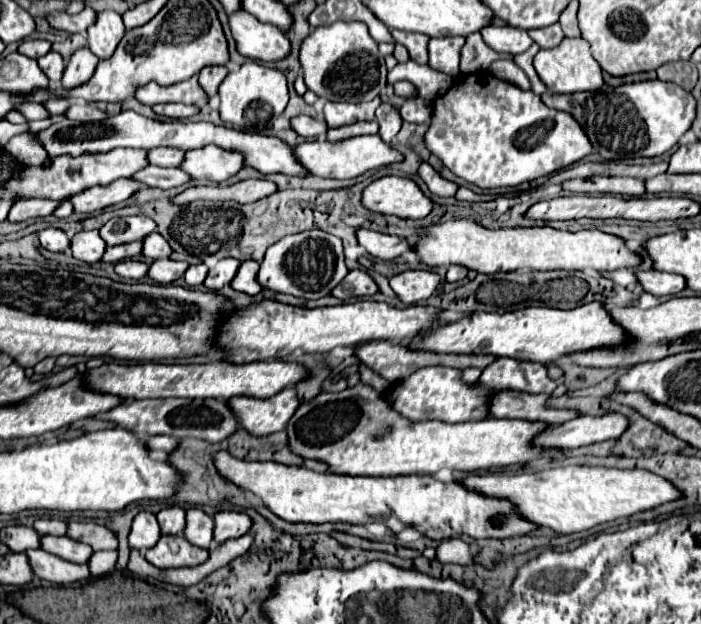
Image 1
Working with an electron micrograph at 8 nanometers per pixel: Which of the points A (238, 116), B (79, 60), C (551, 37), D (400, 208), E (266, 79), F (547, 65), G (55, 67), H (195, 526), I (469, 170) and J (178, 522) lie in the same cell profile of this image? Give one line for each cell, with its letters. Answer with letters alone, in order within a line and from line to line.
A E
B
C
D
F
G
H
I
J

